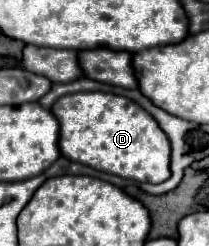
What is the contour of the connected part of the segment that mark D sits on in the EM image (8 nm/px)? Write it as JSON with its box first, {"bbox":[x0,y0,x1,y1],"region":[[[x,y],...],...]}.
{"bbox":[51,92,171,184],"region":[[[77,92],[59,98],[51,112],[61,126],[59,150],[65,158],[137,182],[159,184],[171,176],[169,140],[157,122],[135,102],[107,92]]]}

